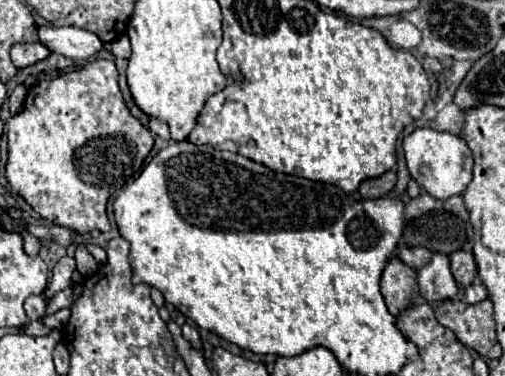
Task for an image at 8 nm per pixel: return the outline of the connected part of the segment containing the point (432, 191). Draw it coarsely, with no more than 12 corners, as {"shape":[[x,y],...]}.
{"shape":[[453,133],[403,139],[411,177],[435,199],[461,195],[473,157]]}

